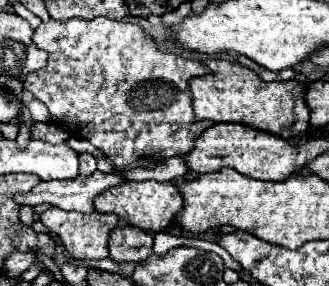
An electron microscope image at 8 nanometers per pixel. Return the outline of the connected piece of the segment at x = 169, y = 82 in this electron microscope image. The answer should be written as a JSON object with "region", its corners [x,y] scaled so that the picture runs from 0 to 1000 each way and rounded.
{"region":[[[316,59],[207,66],[207,80],[152,66],[103,108],[97,143],[146,178],[146,220],[73,276],[73,311],[146,374],[176,437],[207,444],[219,472],[249,472],[292,521],[316,528],[353,591],[383,591],[413,556],[492,563],[523,542],[559,549],[584,528],[602,472],[650,437],[644,423],[596,423],[571,297],[571,276],[632,262],[632,234],[614,213],[559,206],[492,171],[462,122],[407,80]]]}

